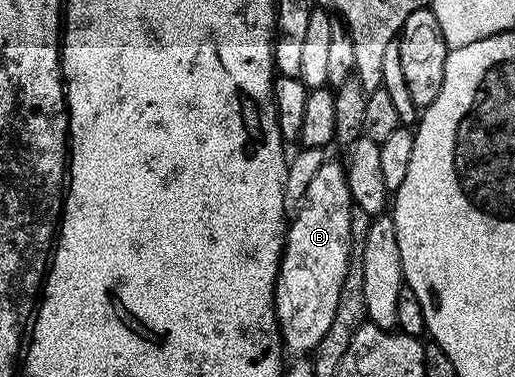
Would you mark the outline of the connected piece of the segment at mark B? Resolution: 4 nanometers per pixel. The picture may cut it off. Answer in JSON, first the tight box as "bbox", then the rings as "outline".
{"bbox":[275,158,351,358],"outline":[[[331,158],[324,159],[321,170],[317,170],[317,175],[309,182],[309,190],[305,190],[305,202],[301,206],[301,214],[290,217],[287,226],[287,241],[283,247],[283,257],[279,263],[279,273],[277,274],[277,282],[275,283],[275,317],[279,319],[279,334],[283,337],[283,346],[288,353],[292,352],[292,357],[303,358],[308,354],[314,353],[317,345],[321,342],[321,338],[325,338],[325,334],[329,331],[329,326],[333,322],[333,314],[337,314],[337,302],[341,298],[341,290],[343,283],[347,277],[347,267],[351,261],[351,195],[349,194],[349,182],[347,181],[347,170],[342,163],[339,164]]]}

